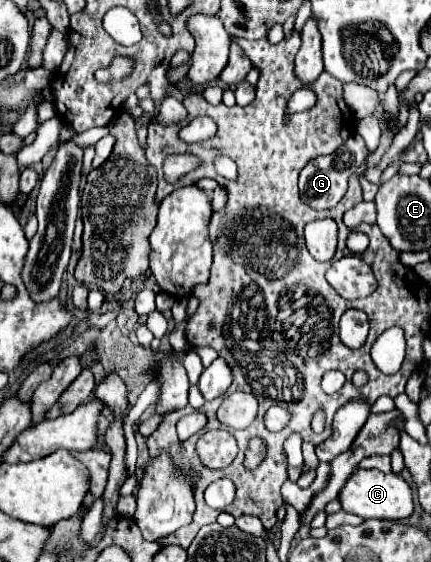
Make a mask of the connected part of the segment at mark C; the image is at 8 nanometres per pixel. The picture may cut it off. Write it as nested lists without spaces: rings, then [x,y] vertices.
[[[358,469],[350,475],[346,485],[342,487],[338,495],[342,509],[354,515],[360,515],[362,519],[408,519],[412,515],[414,503],[412,503],[412,489],[398,473],[382,473],[378,469]]]

